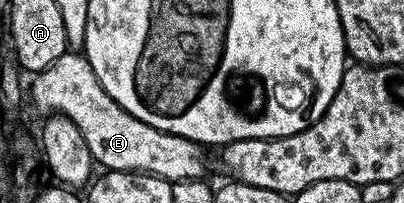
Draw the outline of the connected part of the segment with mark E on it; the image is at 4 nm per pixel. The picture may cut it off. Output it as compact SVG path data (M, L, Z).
M66 51L51 67L32 78L33 97L42 105L45 111L56 111L62 117L70 117L83 131L83 139L87 139L87 147L91 151L94 162L102 170L123 171L124 173L148 173L151 177L161 177L164 181L196 181L204 178L206 150L197 142L180 137L174 133L164 133L131 115L126 109L121 109L111 95L99 83L95 71L91 71L91 63L80 52Z

